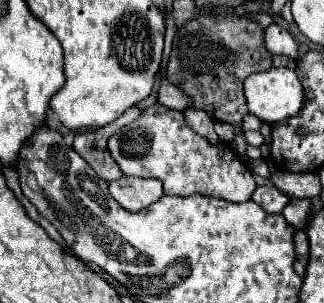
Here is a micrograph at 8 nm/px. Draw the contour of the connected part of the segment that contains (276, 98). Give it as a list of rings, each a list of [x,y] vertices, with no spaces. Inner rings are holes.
[[[271,68],[267,72],[251,74],[245,80],[245,98],[247,98],[249,112],[267,124],[275,124],[285,118],[293,118],[295,114],[301,112],[301,108],[305,104],[303,86],[301,86],[297,74],[287,68]]]

